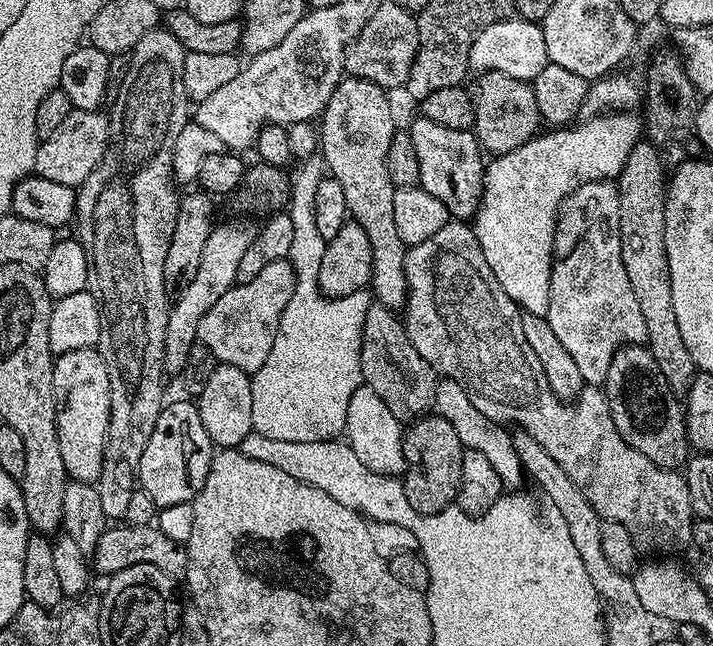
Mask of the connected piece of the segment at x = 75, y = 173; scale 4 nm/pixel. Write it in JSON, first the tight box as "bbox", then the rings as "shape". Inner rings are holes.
{"bbox":[35,108,109,189],"shape":[[[73,108],[70,114],[66,114],[66,122],[62,122],[50,138],[37,143],[35,175],[79,189],[80,184],[86,182],[86,178],[90,178],[92,171],[100,165],[108,149],[109,117],[102,113],[100,110]]]}

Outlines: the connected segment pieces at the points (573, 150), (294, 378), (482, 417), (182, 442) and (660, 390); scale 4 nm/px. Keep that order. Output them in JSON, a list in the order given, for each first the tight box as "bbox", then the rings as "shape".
[{"bbox":[474,110,642,317],"shape":[[[617,110],[581,119],[571,126],[556,126],[541,131],[530,142],[518,146],[518,150],[510,150],[487,161],[484,193],[480,199],[480,209],[474,217],[478,246],[482,246],[486,266],[494,270],[494,278],[498,278],[502,290],[506,290],[506,294],[510,294],[512,301],[527,315],[547,317],[548,314],[552,247],[560,205],[571,192],[586,182],[612,180],[620,175],[622,166],[626,166],[626,160],[630,158],[630,152],[642,138],[642,120],[636,114],[632,110]]]},{"bbox":[251,154,362,442],"shape":[[[313,154],[305,159],[302,165],[304,168],[297,170],[296,177],[291,177],[290,195],[286,205],[290,222],[294,222],[294,242],[290,246],[287,258],[296,276],[293,297],[282,311],[277,336],[265,364],[257,372],[251,373],[254,394],[252,431],[266,434],[266,438],[279,438],[282,442],[322,442],[337,439],[346,429],[346,410],[350,410],[350,398],[354,390],[362,384],[362,304],[359,304],[356,296],[325,296],[318,286],[318,266],[322,266],[326,242],[322,234],[318,234],[318,226],[314,223],[314,194],[318,190],[318,182],[326,172],[324,157]]]},{"bbox":[434,378,526,490],"shape":[[[444,378],[437,383],[434,412],[435,415],[446,418],[446,422],[450,422],[450,426],[454,426],[465,449],[478,450],[478,454],[490,458],[494,470],[498,470],[498,478],[503,482],[505,489],[516,490],[523,485],[520,483],[525,482],[526,473],[518,458],[518,450],[514,450],[509,429],[503,424],[486,418],[486,414],[482,414],[482,410],[478,410],[478,406],[474,406],[474,402],[470,402],[470,394],[466,394],[466,390],[462,390],[462,386],[458,386],[458,382]]]},{"bbox":[138,399,214,509],"shape":[[[191,399],[176,400],[165,403],[158,414],[158,422],[154,422],[154,434],[150,434],[150,442],[146,442],[146,450],[142,450],[142,462],[138,469],[138,484],[150,498],[154,498],[157,509],[174,506],[175,503],[193,501],[206,482],[206,474],[210,470],[210,462],[214,455],[214,445],[206,434],[206,426],[202,426],[202,414],[199,407]]]},{"bbox":[602,344,690,470],"shape":[[[626,344],[617,350],[610,362],[602,391],[608,398],[610,414],[618,434],[638,454],[650,458],[654,466],[680,470],[690,459],[688,427],[684,421],[685,405],[681,397],[670,390],[670,382],[654,362],[654,354],[644,344]]]}]

